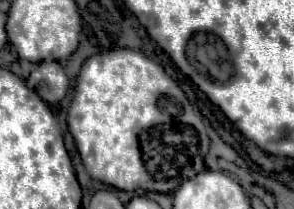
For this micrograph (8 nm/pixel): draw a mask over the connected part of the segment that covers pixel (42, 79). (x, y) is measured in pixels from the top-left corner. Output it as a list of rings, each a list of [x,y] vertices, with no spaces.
[[[41,63],[27,79],[27,85],[39,93],[39,97],[47,103],[59,103],[69,87],[67,75],[63,73],[59,63]]]

